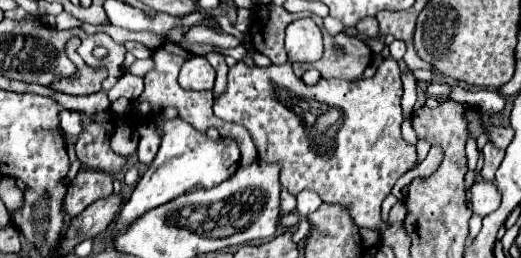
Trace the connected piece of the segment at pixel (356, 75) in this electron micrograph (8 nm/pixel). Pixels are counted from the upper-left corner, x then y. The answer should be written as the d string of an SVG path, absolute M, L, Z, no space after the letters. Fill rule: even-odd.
M312 16L312 20L322 28L324 39L324 53L318 62L306 64L306 62L294 62L294 74L302 76L306 70L316 68L322 72L322 78L342 78L342 80L360 80L366 66L372 62L372 50L356 36L348 34L330 34L322 18ZM336 50L342 50L342 54L336 54Z

